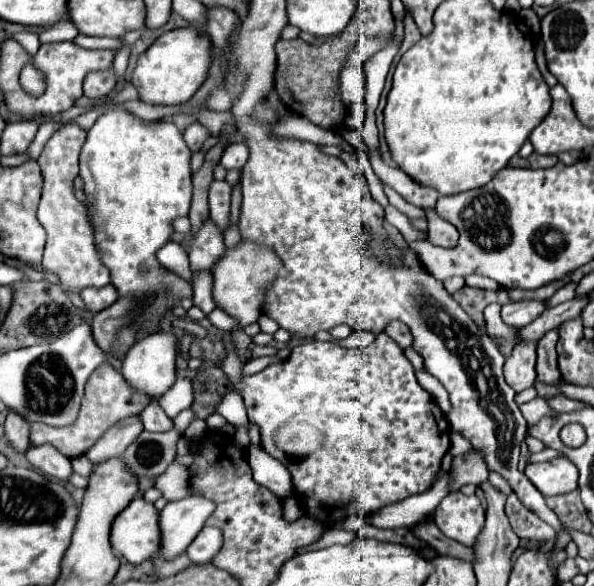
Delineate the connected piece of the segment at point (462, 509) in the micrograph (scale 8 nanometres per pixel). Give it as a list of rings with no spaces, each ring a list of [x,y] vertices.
[[[456,490],[438,504],[434,522],[444,536],[474,548],[484,530],[484,508],[478,496],[464,496]]]

